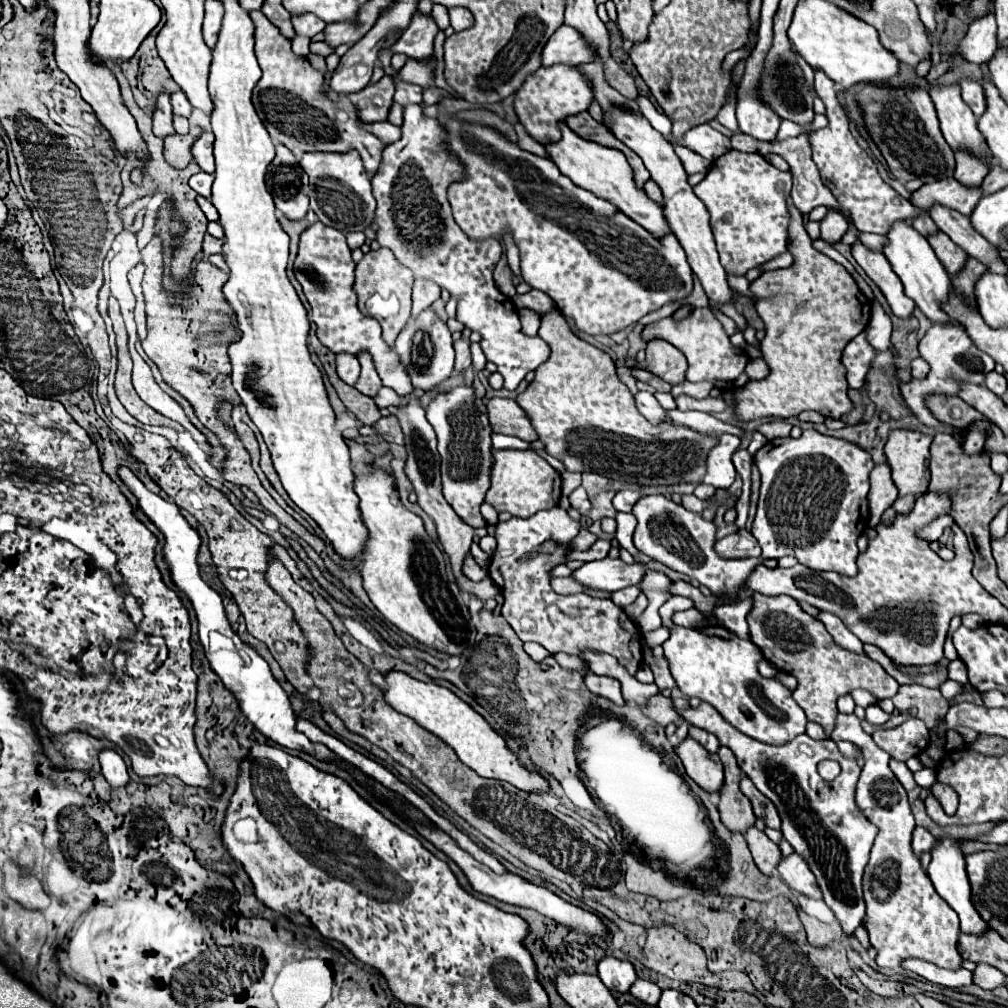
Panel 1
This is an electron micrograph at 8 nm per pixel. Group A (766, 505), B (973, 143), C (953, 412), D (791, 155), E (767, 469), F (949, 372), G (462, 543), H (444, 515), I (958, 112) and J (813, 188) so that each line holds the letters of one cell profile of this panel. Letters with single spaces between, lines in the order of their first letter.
A E
B I
C
D J
F
G H

